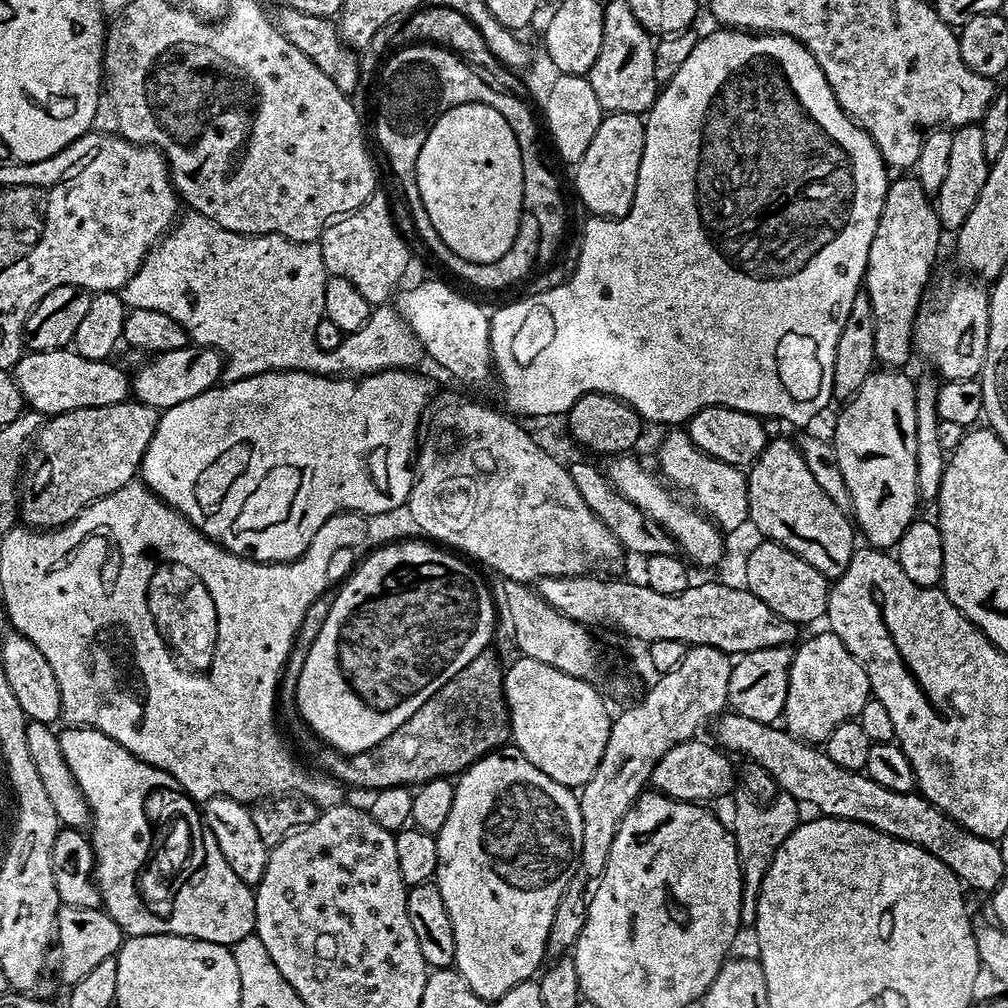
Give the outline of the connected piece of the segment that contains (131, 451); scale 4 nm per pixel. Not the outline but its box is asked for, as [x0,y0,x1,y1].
[18,402,159,530]

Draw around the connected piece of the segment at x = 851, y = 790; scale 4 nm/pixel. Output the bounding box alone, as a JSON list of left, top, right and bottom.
[714,710,1006,894]

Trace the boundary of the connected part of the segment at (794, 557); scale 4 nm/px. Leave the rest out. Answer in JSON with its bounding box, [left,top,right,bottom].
[744,538,830,626]

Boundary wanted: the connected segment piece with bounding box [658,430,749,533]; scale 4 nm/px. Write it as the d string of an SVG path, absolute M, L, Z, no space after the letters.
M687 431L669 432L672 433L660 444L659 475L673 489L681 488L682 491L689 492L692 495L691 503L725 533L732 532L743 524L747 525L749 523L747 475L733 464L715 460L714 457L698 450L698 446L694 446Z

